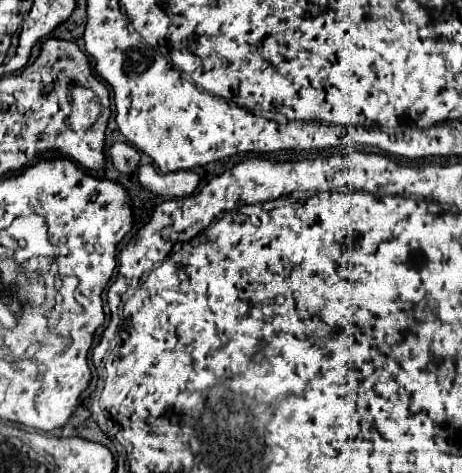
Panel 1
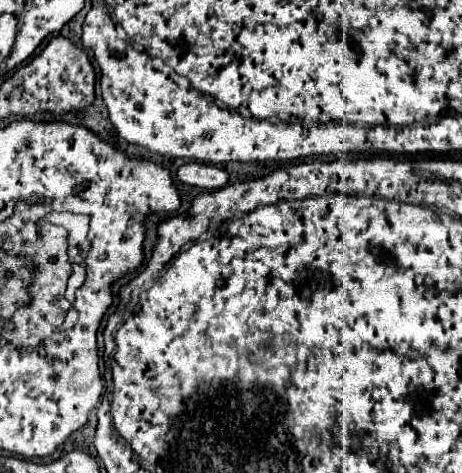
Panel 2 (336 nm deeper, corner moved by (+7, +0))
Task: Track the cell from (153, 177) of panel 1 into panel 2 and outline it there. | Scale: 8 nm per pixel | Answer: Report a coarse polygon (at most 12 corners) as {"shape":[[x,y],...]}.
{"shape":[[185,163],[177,179],[201,189],[221,189],[227,171],[217,165]]}

